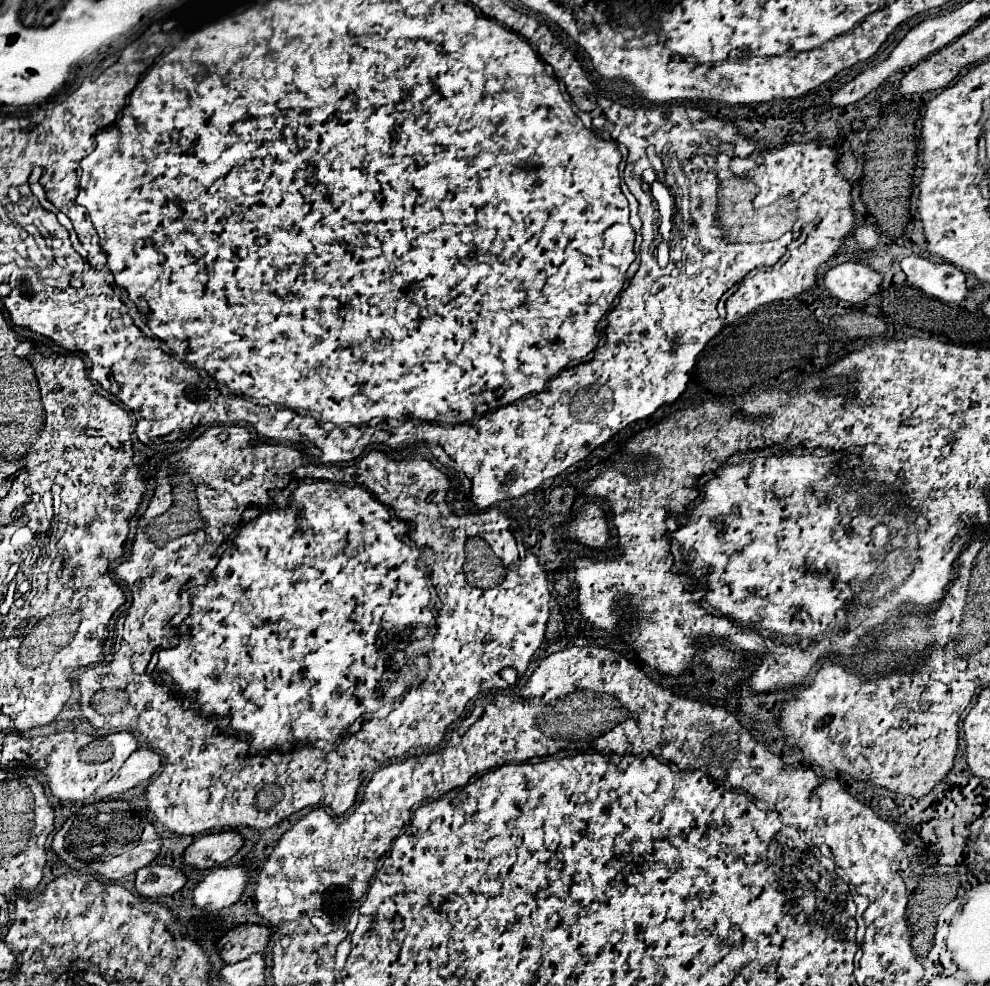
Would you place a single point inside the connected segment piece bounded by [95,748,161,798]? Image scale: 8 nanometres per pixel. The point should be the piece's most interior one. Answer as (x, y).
(142, 764)

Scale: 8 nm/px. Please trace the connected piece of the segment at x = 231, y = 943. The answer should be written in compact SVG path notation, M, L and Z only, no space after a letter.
M239 924L221 936L221 960L225 964L235 964L255 952L263 952L271 930L259 924Z

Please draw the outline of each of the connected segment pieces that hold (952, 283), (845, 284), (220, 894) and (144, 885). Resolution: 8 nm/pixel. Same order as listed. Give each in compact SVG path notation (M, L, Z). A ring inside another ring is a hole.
M909 256L901 262L901 270L913 286L939 300L959 302L967 294L965 274L953 264L931 262L929 258L921 256Z
M845 262L825 272L823 284L831 296L857 304L867 300L871 294L879 290L881 276L869 266L861 266L857 262Z
M217 868L209 872L193 892L193 904L201 910L221 910L235 904L247 884L247 870L243 868Z
M159 864L137 870L137 878L135 878L137 892L147 898L171 896L177 890L181 890L183 884L185 884L185 876L179 870L173 870L169 866L159 866Z

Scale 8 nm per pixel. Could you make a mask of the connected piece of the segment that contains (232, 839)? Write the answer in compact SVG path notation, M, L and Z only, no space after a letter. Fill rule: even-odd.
M217 832L217 834L207 834L197 838L183 854L183 862L199 868L199 870L209 870L225 860L229 860L239 848L243 840L237 832Z

